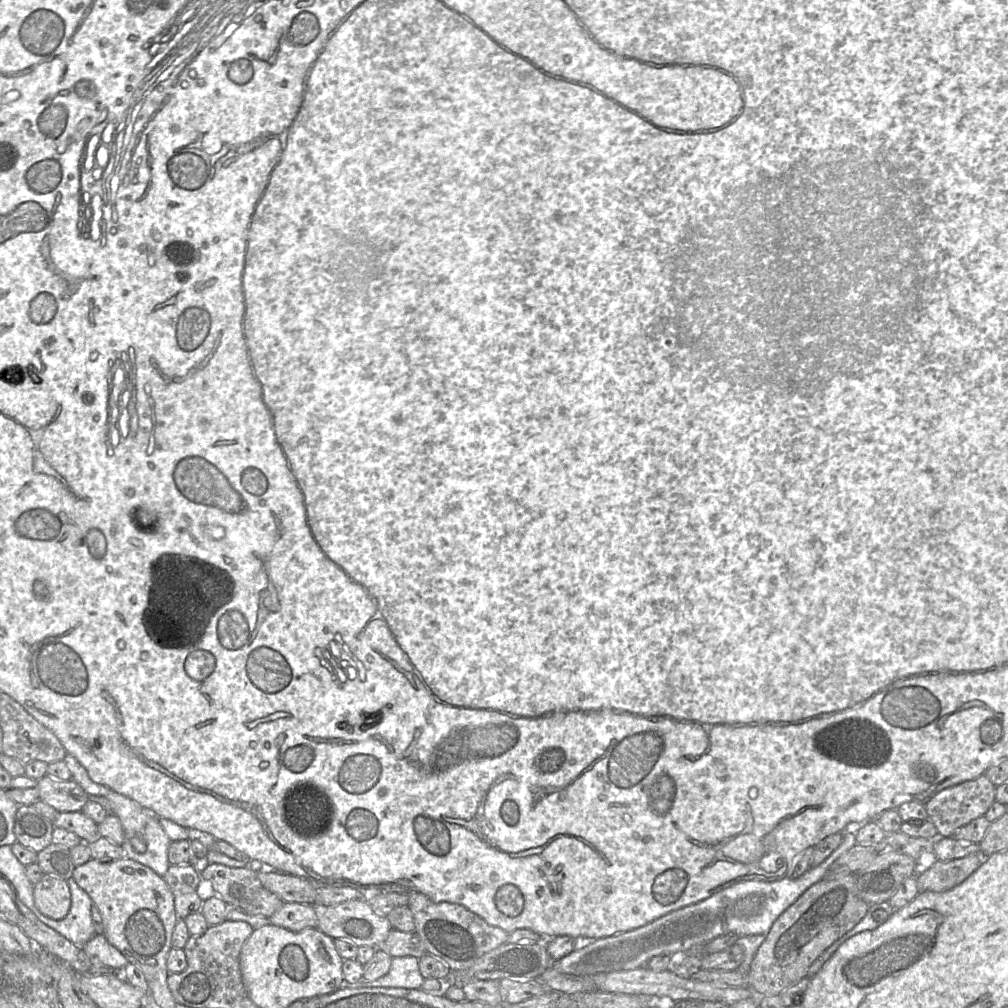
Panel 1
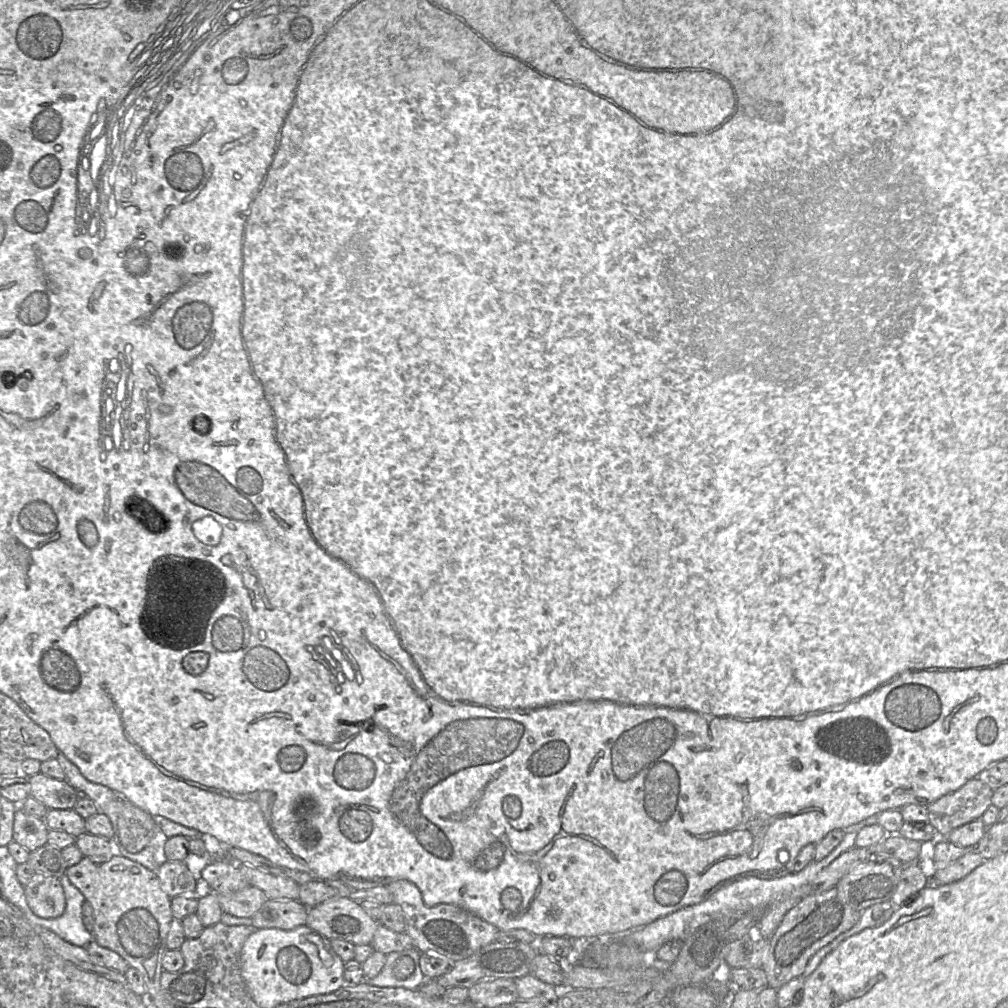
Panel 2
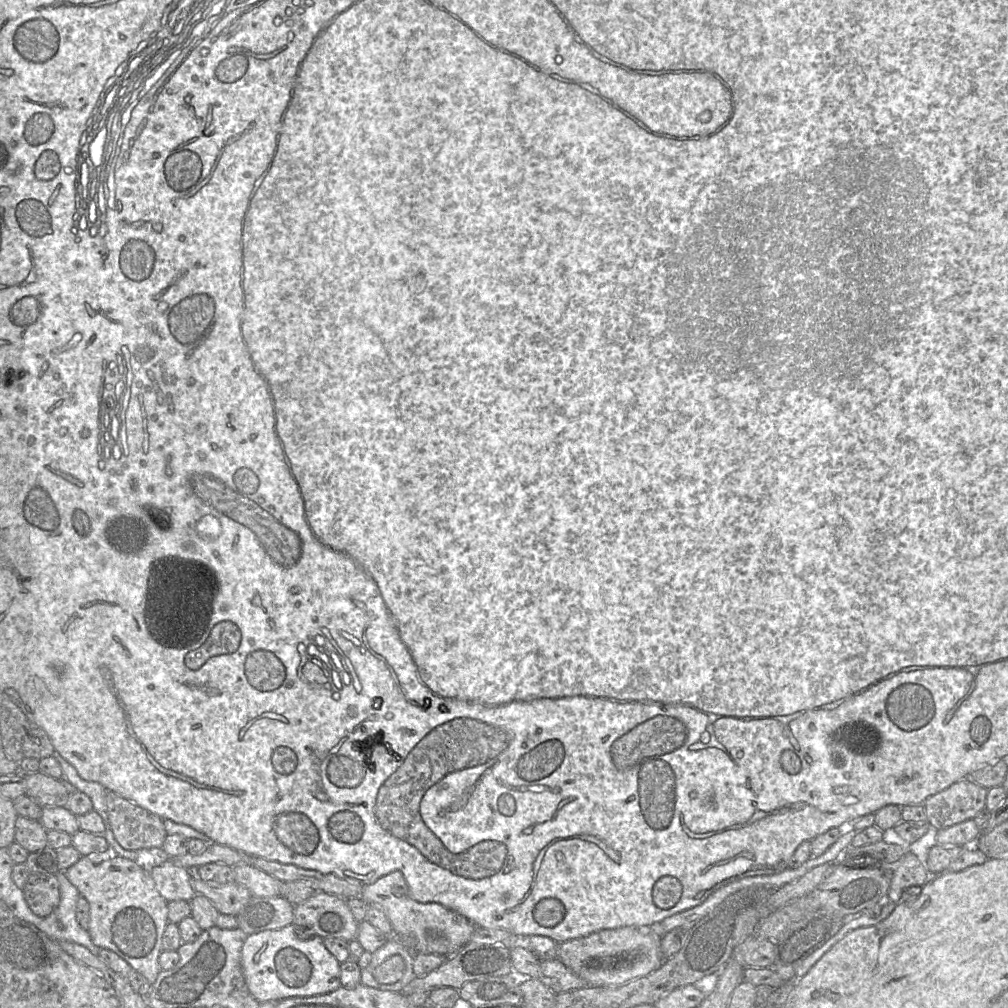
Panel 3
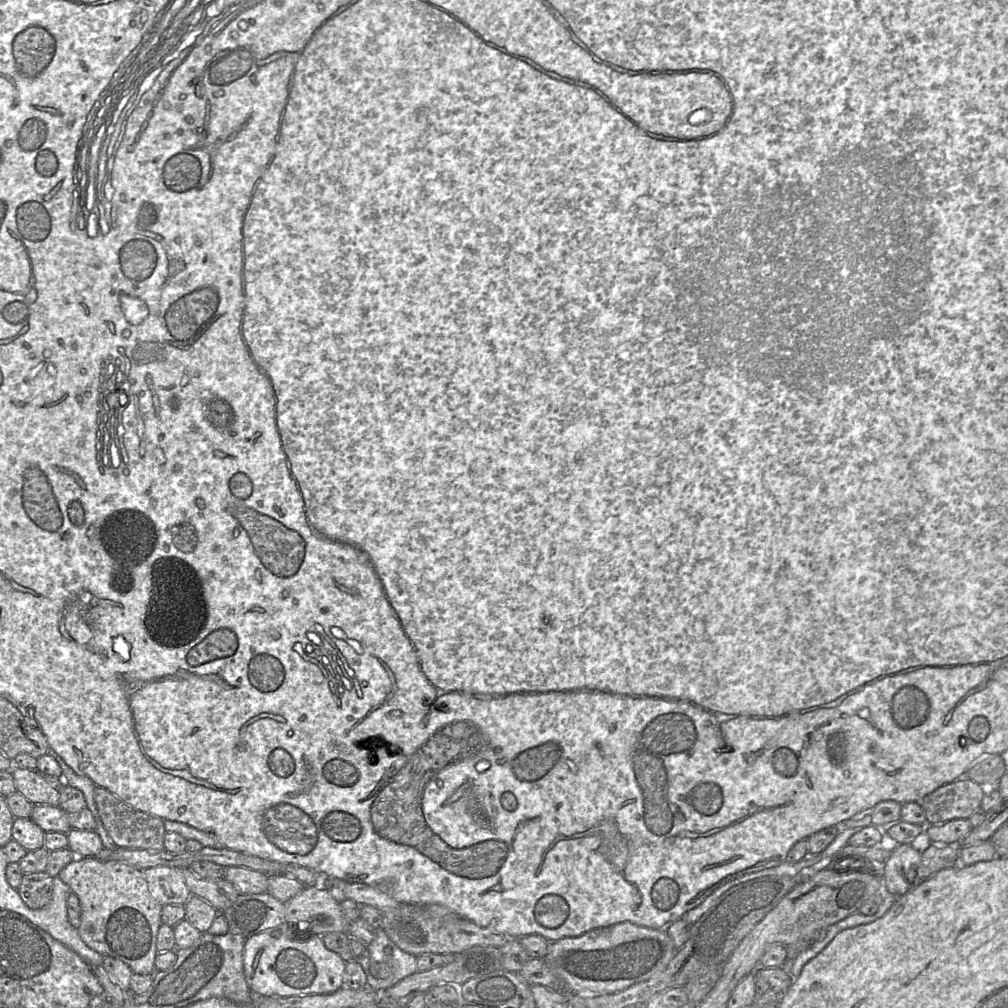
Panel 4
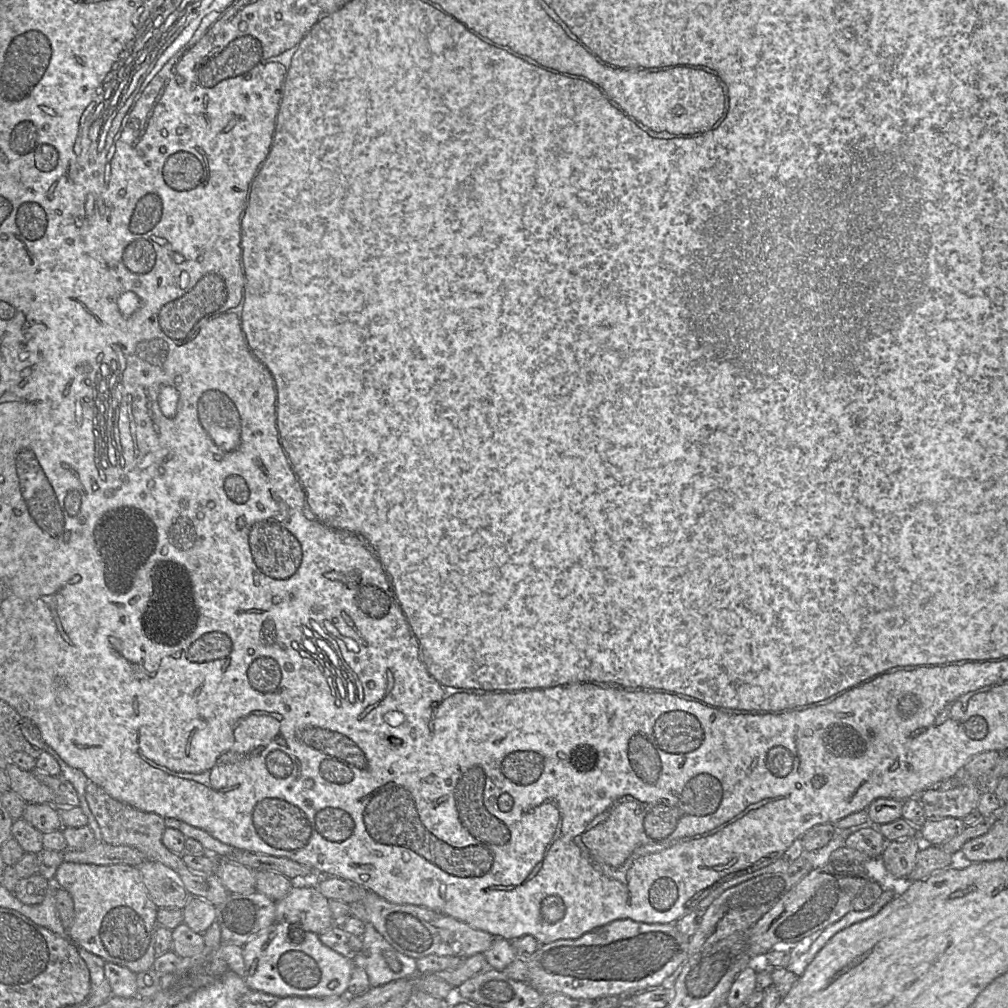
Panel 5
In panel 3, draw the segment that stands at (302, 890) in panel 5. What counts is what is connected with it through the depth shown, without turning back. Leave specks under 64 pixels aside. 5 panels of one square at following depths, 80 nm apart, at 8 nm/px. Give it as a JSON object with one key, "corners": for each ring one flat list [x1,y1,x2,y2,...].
{"corners":[[317,891,307,900,294,906,293,923,308,934,321,938,356,939,358,925,347,899]]}

